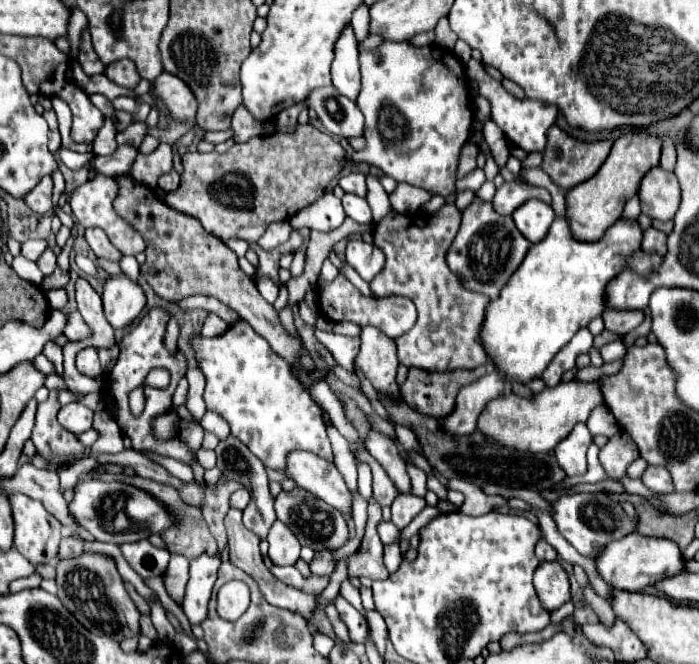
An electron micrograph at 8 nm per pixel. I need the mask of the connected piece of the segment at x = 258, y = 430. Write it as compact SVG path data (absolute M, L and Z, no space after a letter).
M251 326L227 328L219 338L195 338L193 342L199 368L207 378L205 402L217 410L239 438L265 468L285 470L287 454L307 450L325 460L333 460L331 442L321 422L321 408L293 376L293 368L277 356L269 342Z

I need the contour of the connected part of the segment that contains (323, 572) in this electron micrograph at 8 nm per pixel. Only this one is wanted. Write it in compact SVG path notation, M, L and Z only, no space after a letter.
M319 550L319 556L315 556L311 562L309 562L309 568L311 568L311 574L315 576L329 576L333 572L333 560L331 560L331 554L329 550Z

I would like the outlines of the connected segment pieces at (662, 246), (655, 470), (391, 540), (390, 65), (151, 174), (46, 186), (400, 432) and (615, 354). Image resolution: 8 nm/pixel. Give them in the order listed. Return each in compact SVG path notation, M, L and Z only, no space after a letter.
M649 228L643 232L643 244L641 250L645 250L647 254L659 254L663 256L667 252L667 236L655 228Z
M647 466L641 480L647 488L651 488L657 494L673 494L675 492L673 482L671 482L671 474L661 466Z
M383 522L379 526L379 536L381 536L381 542L383 546L389 546L389 544L397 544L399 542L399 530L393 522Z
M389 42L375 50L359 50L361 64L361 94L357 106L365 116L365 148L359 154L351 154L355 164L371 164L383 170L397 182L421 186L431 196L449 196L455 192L459 154L463 144L471 138L473 112L471 96L463 62L441 46L411 46L409 42Z
M163 144L163 150L155 150L147 155L138 153L131 166L131 175L141 184L145 182L155 189L159 176L169 170L173 170L173 148Z
M45 176L45 178L41 178L41 182L23 200L33 212L45 214L45 212L49 212L53 208L51 196L53 196L53 180L51 180L51 176Z
M395 426L395 432L397 432L399 444L401 444L407 452L413 450L413 452L423 454L423 450L421 450L421 446L419 446L419 440L417 440L417 436L415 436L413 430L409 430L407 426Z
M615 340L615 342L609 342L601 348L601 356L605 362L613 362L613 360L619 360L625 356L625 346L621 340Z

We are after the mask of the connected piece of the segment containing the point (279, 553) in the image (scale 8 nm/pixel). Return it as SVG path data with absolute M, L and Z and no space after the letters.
M275 522L269 530L267 536L269 542L269 552L267 556L271 558L271 562L275 566L287 566L287 564L295 564L299 560L299 542L297 538L293 538L293 532L289 528L285 528L283 522Z

